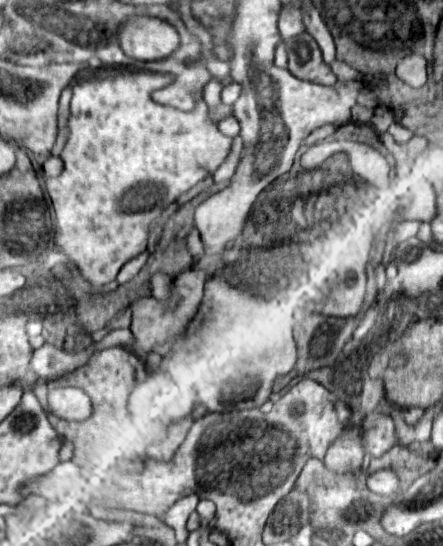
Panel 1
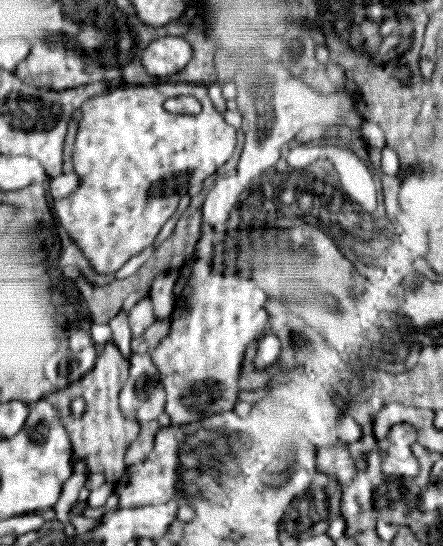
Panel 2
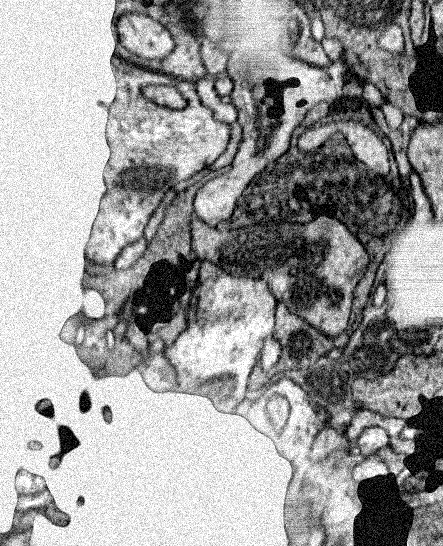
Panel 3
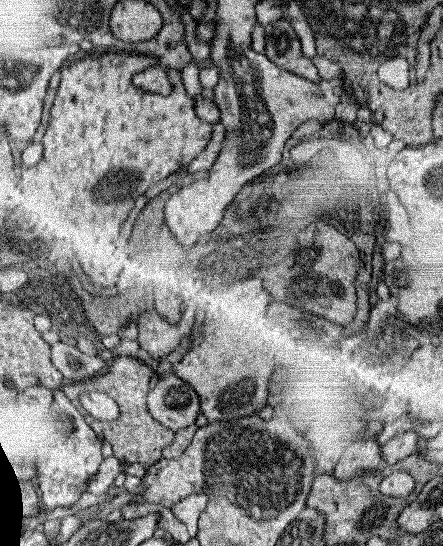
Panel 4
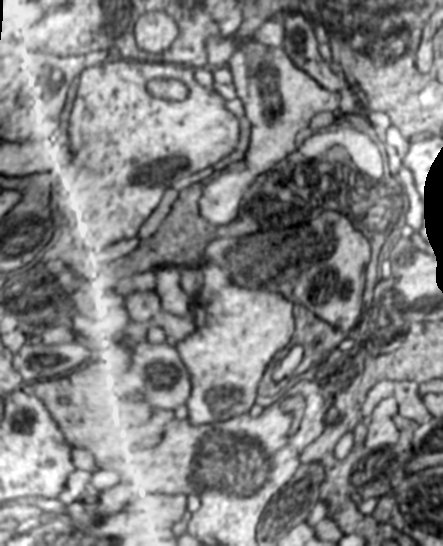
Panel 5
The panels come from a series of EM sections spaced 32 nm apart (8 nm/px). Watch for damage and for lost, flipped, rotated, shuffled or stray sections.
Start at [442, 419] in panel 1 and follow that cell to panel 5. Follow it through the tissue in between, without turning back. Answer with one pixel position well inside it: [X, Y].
[440, 406]

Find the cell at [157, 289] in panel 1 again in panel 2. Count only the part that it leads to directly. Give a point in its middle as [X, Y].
[164, 287]

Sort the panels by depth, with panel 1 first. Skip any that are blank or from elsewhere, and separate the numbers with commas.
1, 4, 3, 2, 5

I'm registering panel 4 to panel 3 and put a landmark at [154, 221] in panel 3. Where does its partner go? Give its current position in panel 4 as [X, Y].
[126, 237]

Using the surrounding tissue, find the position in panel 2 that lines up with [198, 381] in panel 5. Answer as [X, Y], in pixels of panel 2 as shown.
[171, 385]

